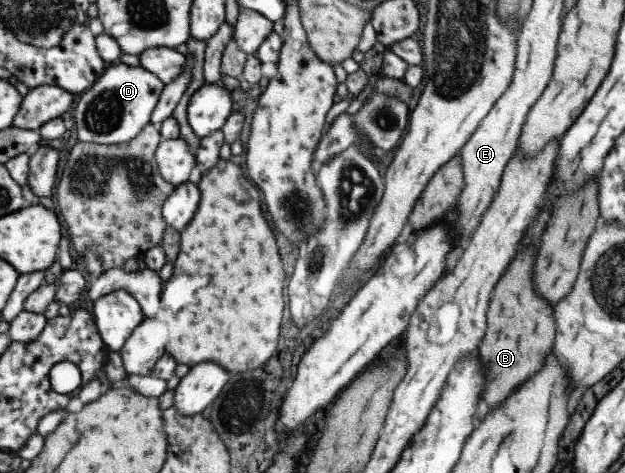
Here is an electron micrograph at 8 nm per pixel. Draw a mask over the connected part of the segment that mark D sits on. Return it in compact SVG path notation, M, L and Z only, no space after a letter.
M120 62L114 65L110 64L105 74L91 88L83 92L72 110L74 123L77 127L78 142L115 145L136 140L152 123L153 112L160 102L165 86L166 83L161 81L155 73L140 65L131 67L131 65Z

